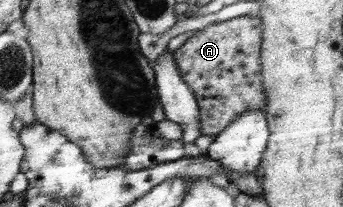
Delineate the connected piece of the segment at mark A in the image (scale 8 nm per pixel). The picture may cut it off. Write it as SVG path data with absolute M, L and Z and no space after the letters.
M251 16L211 23L174 51L182 78L198 97L202 135L215 137L222 134L247 110L267 107L261 64L262 28L262 19Z

